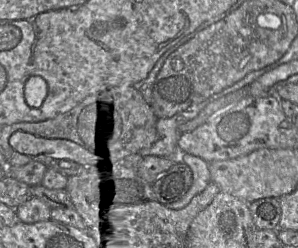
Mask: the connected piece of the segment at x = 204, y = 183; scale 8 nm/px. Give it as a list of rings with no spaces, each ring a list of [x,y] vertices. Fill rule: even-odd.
[[[178,151],[173,159],[174,162],[186,164],[192,171],[192,184],[187,192],[179,200],[164,205],[168,209],[179,210],[186,207],[196,195],[205,190],[211,182],[211,175],[209,163],[201,157]]]

